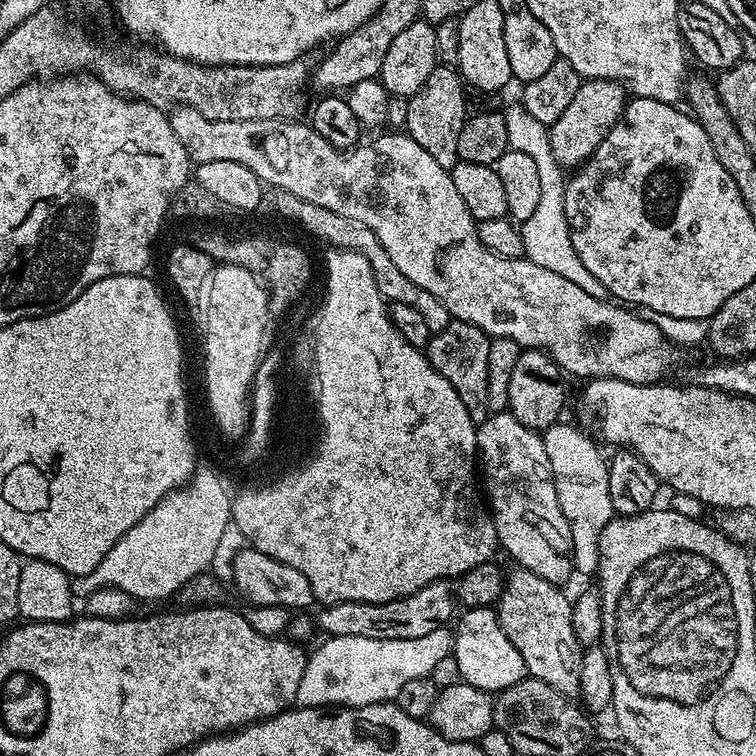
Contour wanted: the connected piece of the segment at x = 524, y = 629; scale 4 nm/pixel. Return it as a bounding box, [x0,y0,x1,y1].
[494,566,584,698]

